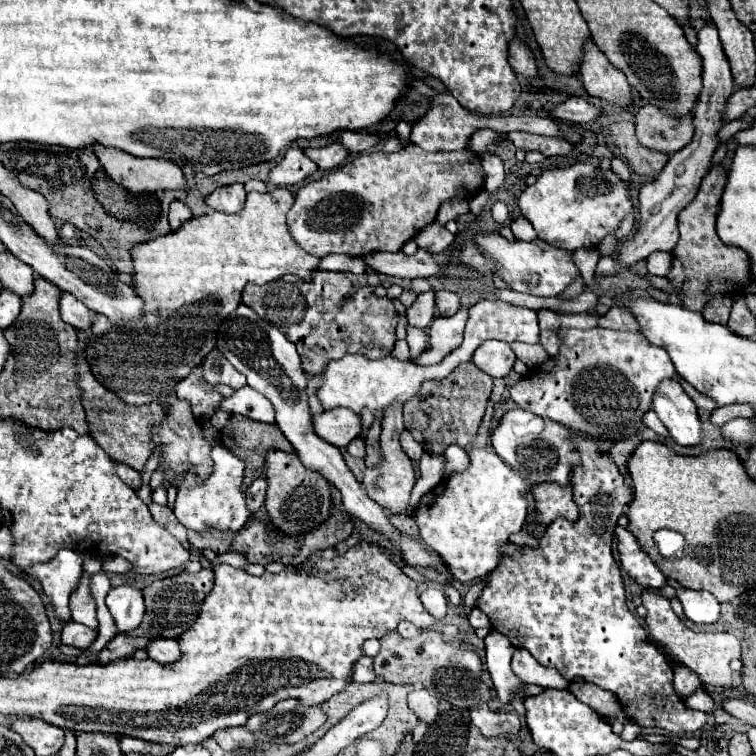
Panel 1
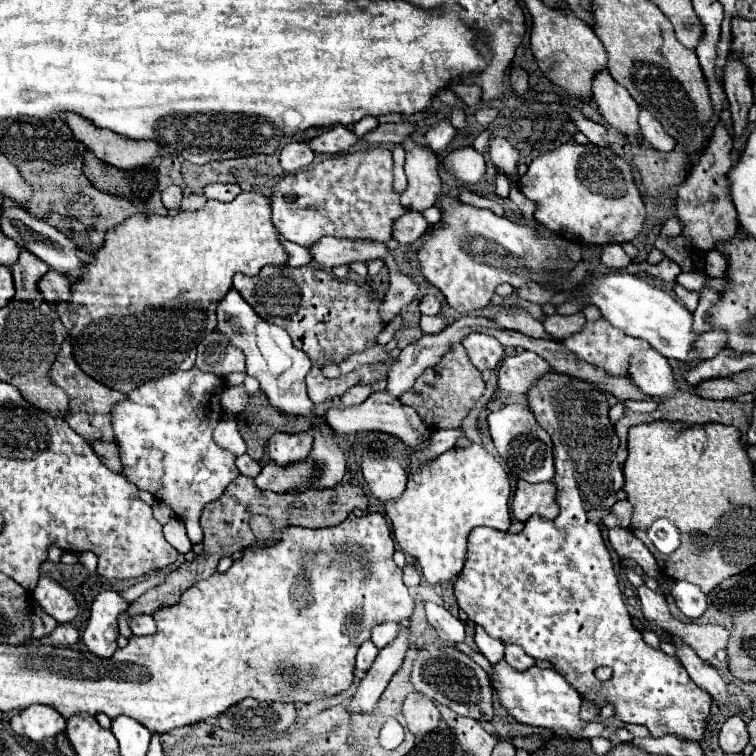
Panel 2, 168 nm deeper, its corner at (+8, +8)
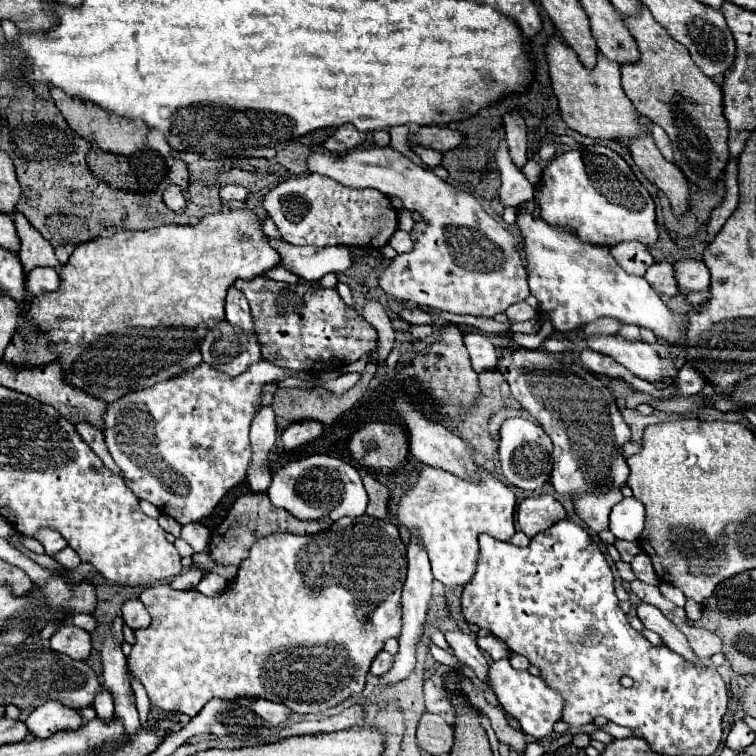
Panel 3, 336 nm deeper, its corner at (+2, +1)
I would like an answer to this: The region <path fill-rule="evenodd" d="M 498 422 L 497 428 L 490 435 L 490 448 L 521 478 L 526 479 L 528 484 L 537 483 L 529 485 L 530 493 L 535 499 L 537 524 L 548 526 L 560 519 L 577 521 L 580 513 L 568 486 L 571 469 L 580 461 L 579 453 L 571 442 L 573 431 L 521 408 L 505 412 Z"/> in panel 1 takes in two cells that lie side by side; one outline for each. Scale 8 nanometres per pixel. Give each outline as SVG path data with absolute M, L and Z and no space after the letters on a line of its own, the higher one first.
M521 408L505 412L497 428L490 435L490 448L523 479L530 483L557 483L568 486L571 469L580 456L571 442L572 430L568 427L535 415Z
M543 482L529 485L529 490L535 499L537 524L548 526L560 519L572 522L579 519L580 513L569 486Z

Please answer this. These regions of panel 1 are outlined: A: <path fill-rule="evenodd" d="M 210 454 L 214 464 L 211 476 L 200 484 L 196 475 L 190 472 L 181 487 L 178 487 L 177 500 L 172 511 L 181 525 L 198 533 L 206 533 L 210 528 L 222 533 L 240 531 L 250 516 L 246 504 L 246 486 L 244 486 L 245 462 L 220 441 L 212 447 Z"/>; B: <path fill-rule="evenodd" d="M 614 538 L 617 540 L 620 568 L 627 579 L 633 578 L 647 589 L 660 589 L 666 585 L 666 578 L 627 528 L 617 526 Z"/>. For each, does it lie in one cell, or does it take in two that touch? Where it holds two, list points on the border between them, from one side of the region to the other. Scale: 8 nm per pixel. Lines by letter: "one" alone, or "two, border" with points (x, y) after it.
A: one
B: one

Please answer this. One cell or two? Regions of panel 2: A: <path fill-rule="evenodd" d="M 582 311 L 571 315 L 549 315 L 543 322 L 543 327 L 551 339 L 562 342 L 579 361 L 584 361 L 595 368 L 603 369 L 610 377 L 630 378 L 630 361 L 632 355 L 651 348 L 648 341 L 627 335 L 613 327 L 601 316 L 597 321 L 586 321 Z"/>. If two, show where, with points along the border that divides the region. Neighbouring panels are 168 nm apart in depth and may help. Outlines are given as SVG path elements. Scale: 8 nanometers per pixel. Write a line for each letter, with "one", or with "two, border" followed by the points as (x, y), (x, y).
A: two, border (586, 321), (578, 331), (570, 333), (562, 342)

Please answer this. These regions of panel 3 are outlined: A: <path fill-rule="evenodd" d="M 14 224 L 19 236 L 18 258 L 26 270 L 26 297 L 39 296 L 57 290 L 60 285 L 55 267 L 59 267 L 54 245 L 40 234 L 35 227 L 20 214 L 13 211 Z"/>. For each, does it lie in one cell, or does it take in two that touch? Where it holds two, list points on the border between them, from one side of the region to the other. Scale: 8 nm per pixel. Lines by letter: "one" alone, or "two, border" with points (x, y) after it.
A: two, border (54, 267), (38, 266), (26, 271)

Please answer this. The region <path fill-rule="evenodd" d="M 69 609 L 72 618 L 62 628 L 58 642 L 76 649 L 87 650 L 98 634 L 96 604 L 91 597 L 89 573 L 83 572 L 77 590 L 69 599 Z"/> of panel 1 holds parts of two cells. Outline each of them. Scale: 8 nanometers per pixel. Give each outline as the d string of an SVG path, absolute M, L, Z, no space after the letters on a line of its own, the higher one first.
M83 572L77 590L71 594L69 599L69 609L72 620L92 627L93 630L97 629L96 604L91 597L89 573Z
M72 619L62 629L58 642L82 650L87 650L96 640L98 634L92 627L87 627L87 625L75 622Z

